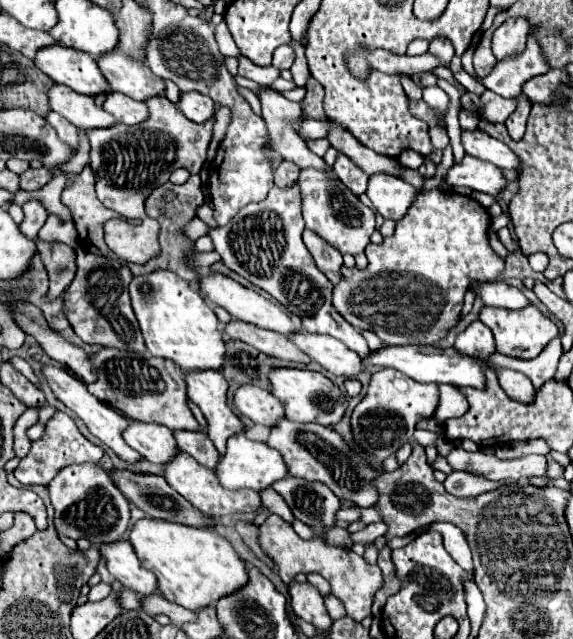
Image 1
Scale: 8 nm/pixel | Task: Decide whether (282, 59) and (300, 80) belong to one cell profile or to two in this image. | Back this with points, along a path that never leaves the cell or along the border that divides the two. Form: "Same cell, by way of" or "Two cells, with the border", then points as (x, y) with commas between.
Two cells, with the border (288, 44), (290, 45), (290, 47), (292, 47), (295, 53), (295, 59), (290, 70)

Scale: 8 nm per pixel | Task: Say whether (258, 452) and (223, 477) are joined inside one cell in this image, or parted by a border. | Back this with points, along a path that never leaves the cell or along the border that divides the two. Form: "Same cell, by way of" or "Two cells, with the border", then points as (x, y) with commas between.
Same cell, by way of (236, 467)

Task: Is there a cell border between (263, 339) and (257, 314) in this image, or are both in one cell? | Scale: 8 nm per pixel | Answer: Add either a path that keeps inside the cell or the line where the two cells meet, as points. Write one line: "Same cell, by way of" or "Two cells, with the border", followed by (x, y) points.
Two cells, with the border (233, 318), (246, 321), (246, 323), (252, 325), (258, 325), (258, 327), (264, 329), (271, 329), (273, 332), (282, 333), (282, 335), (287, 336)

